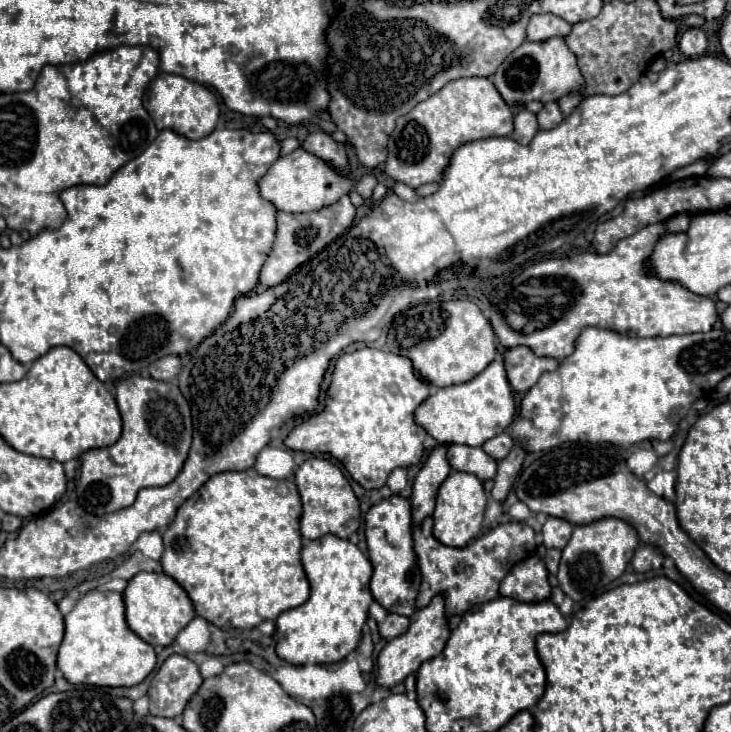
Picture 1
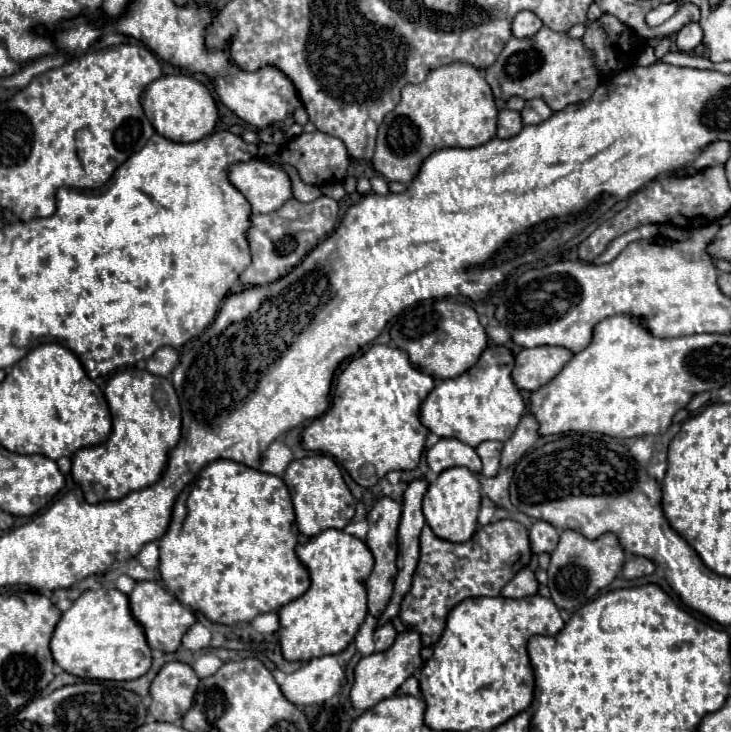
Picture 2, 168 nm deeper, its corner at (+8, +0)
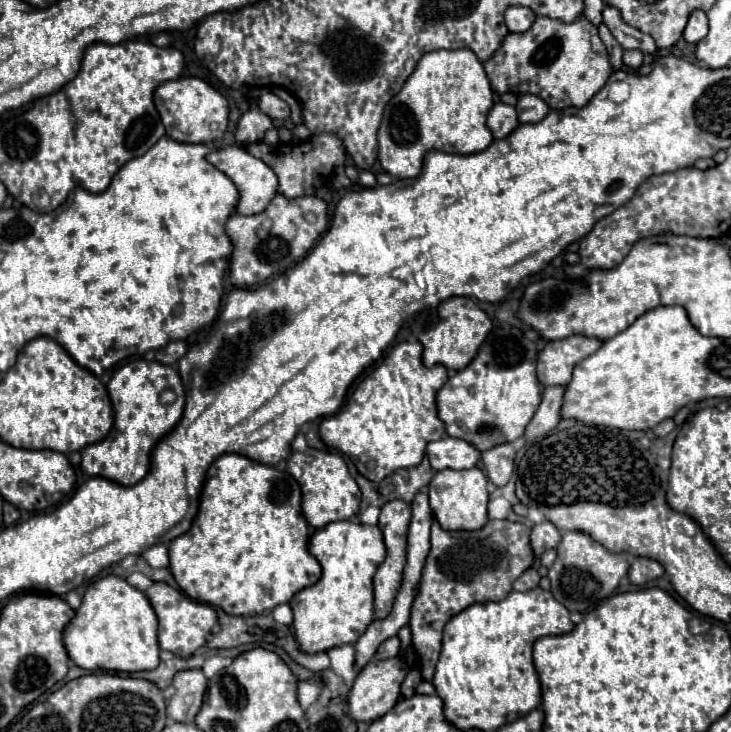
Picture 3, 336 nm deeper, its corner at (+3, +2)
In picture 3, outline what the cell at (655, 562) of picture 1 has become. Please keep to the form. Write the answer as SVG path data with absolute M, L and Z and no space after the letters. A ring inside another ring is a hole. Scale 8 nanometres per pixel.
M636 557L636 559L632 559L628 577L634 585L644 585L644 583L660 577L662 573L664 573L664 567L658 561L646 559L646 557Z

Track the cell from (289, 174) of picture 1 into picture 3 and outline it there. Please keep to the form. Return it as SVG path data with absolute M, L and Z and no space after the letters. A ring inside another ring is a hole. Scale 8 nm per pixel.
M238 145L222 147L222 149L216 149L216 151L208 153L206 159L218 171L222 171L224 175L228 175L232 179L232 183L236 185L236 189L240 193L240 199L236 203L236 213L238 215L256 215L256 213L262 213L266 209L266 205L272 201L272 197L276 195L276 187L278 187L276 173L264 161L252 157L246 149L242 149Z

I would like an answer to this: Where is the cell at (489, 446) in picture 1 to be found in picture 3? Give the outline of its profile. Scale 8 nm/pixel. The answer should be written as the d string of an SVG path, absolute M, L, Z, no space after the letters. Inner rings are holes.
M510 443L492 447L482 453L482 467L496 487L506 485L510 475L514 473L514 455L516 453Z

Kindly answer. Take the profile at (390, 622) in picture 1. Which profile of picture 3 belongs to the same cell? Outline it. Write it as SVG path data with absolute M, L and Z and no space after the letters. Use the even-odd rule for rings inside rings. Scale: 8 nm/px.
M390 637L390 639L386 639L378 647L374 659L390 659L390 657L396 657L398 655L398 649L400 649L400 639L398 637Z

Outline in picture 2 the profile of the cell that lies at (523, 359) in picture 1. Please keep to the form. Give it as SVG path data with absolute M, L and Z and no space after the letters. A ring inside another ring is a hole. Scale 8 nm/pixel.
M533 347L521 349L515 355L513 381L519 389L535 391L553 379L571 359L571 351L563 347Z

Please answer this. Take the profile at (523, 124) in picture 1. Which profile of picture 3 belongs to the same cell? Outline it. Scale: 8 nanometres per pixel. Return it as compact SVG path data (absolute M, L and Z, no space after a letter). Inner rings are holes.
M496 103L488 111L486 125L492 131L494 139L504 139L506 135L510 135L514 131L514 127L518 127L516 109L512 105L506 105L506 103Z

